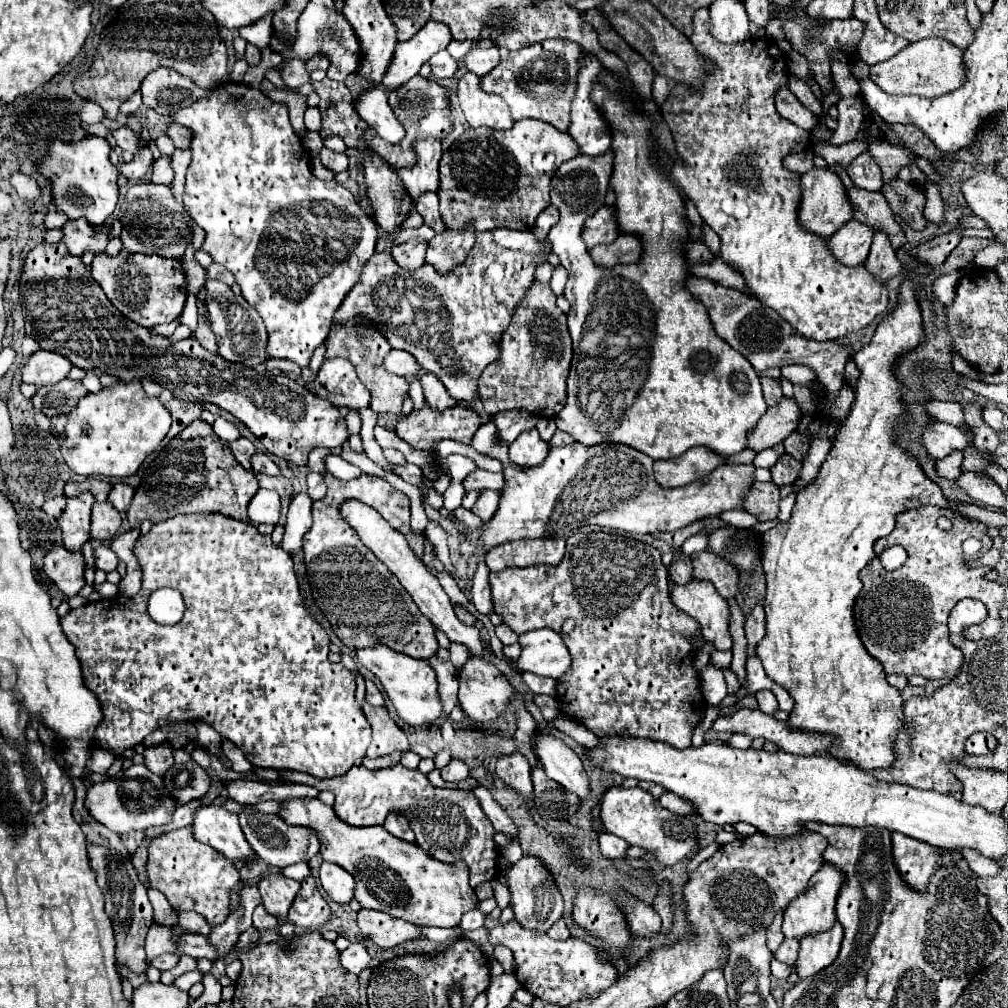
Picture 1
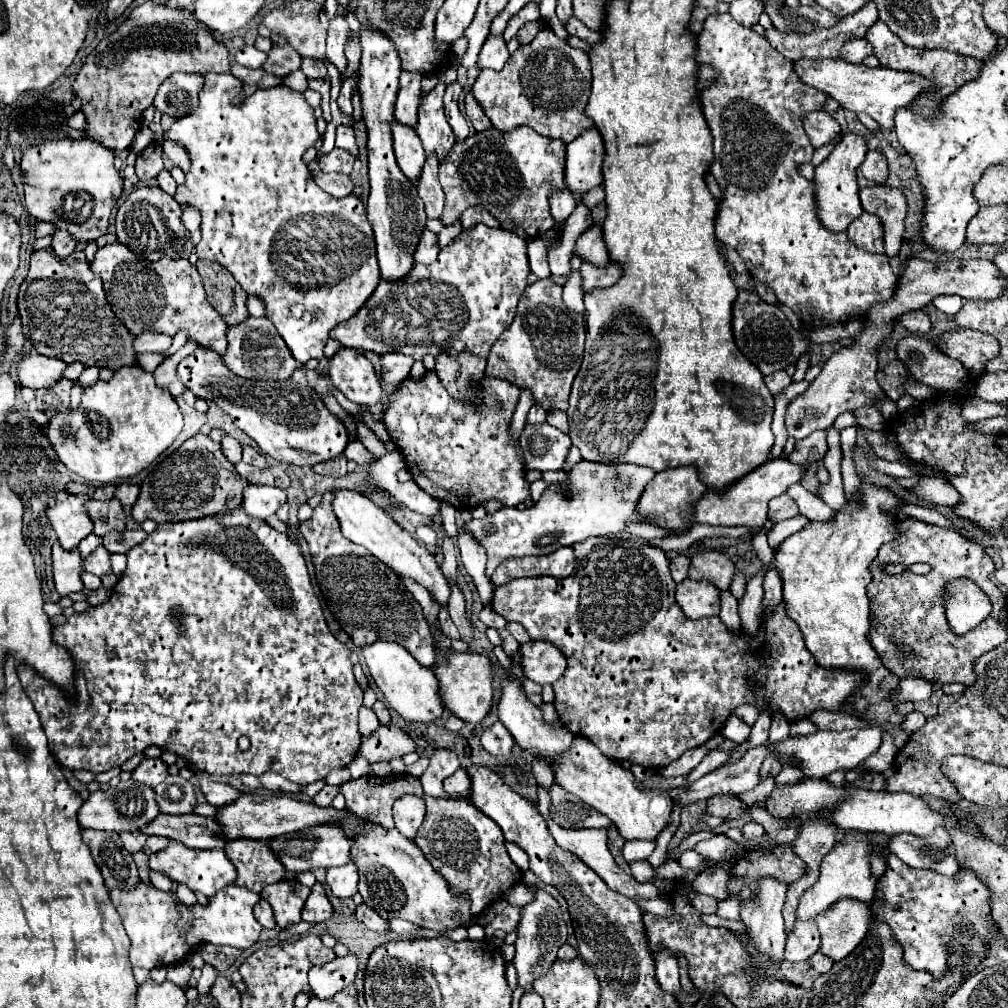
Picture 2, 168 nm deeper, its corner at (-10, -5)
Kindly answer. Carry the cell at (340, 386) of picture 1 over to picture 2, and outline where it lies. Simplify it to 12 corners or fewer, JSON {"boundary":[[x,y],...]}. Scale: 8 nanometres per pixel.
{"boundary":[[342,346],[328,376],[354,404],[370,408],[382,396],[374,366]]}

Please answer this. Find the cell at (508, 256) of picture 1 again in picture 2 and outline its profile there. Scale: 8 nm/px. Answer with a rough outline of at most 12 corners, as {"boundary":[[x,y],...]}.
{"boundary":[[478,224],[380,282],[342,346],[470,350],[512,324],[526,242]]}

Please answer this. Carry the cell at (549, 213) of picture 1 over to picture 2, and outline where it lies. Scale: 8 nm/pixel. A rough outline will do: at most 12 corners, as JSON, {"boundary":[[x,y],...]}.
{"boundary":[[568,190],[550,194],[550,210],[556,222],[566,220],[576,208]]}

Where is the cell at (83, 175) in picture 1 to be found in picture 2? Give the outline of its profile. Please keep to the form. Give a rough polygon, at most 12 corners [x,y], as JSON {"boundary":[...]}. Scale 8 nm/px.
{"boundary":[[48,140],[20,160],[30,216],[78,242],[122,194],[114,152]]}

